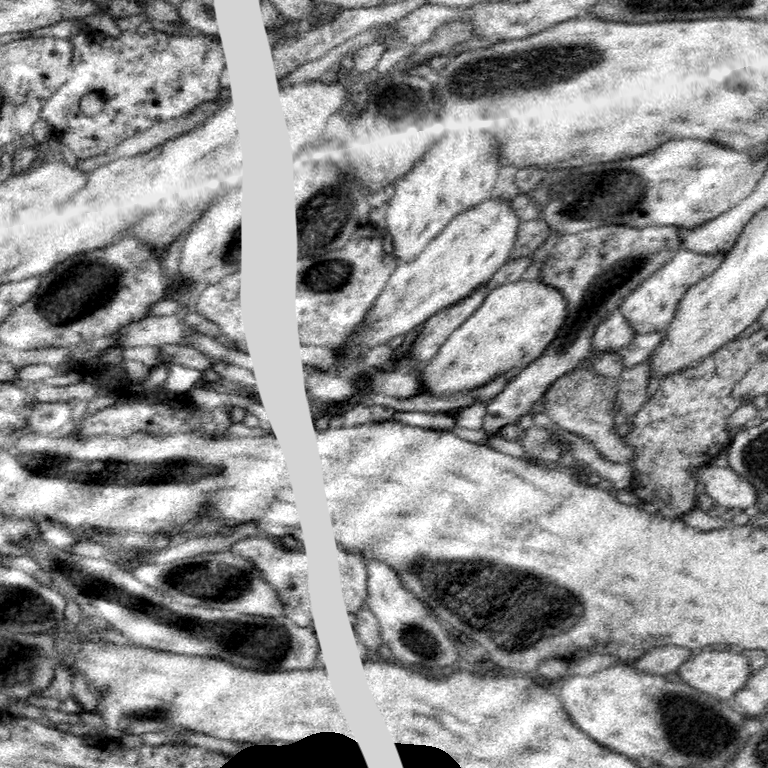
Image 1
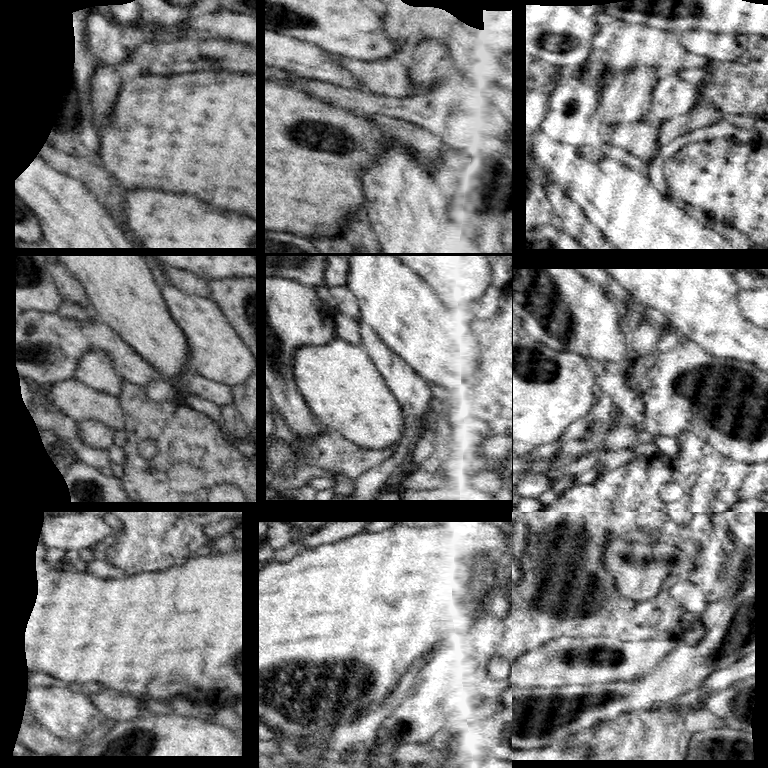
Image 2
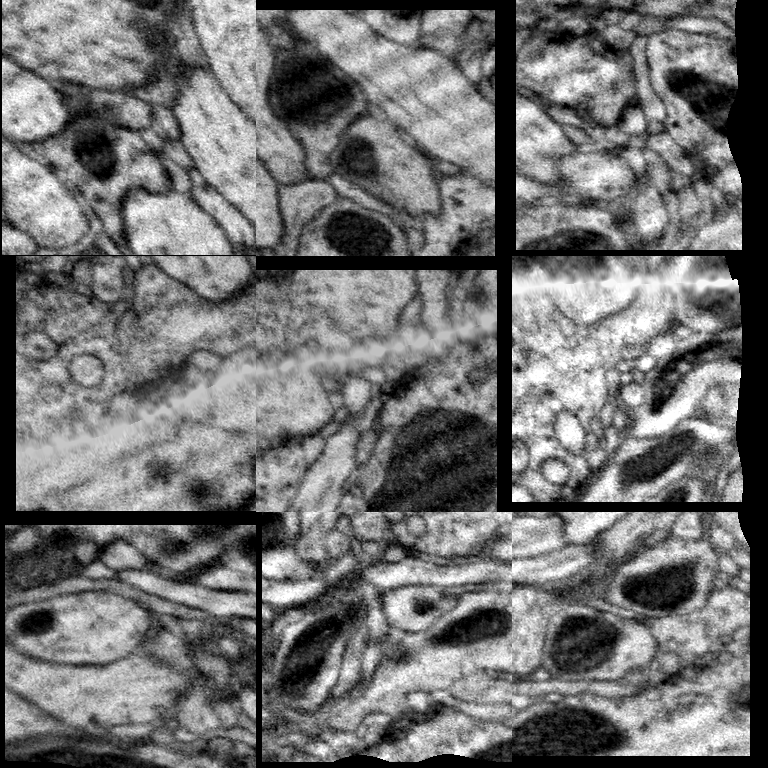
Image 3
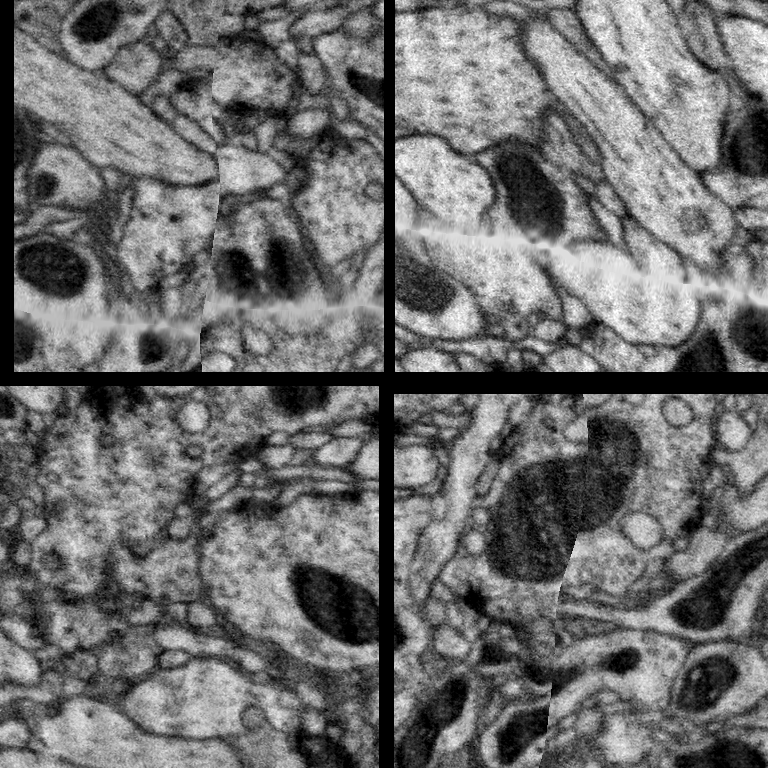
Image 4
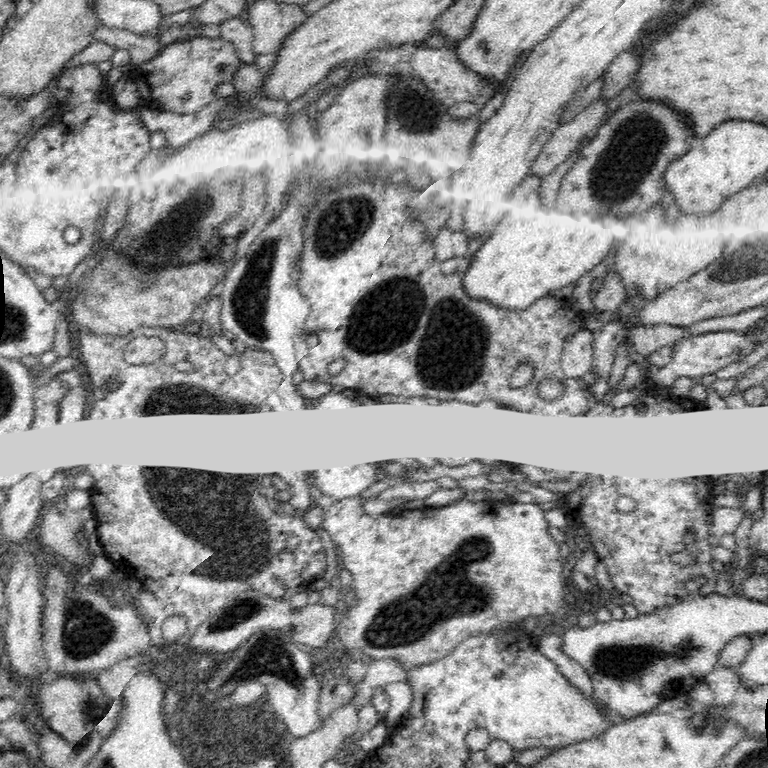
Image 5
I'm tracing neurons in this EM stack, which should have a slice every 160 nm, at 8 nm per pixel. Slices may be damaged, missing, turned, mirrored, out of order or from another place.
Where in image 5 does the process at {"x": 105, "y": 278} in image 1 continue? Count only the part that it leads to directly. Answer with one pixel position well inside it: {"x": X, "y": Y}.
{"x": 113, "y": 298}

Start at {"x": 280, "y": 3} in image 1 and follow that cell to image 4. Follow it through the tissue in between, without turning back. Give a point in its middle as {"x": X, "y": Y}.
{"x": 136, "y": 67}

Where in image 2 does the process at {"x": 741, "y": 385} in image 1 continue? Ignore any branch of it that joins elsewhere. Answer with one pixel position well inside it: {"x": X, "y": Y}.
{"x": 79, "y": 401}

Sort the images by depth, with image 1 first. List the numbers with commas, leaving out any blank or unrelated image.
1, 2, 3, 4, 5

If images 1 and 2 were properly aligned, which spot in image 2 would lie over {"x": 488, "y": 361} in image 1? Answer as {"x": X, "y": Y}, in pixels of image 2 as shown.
{"x": 369, "y": 434}

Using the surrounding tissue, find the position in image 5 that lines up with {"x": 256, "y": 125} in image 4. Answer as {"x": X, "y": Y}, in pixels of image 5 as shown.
{"x": 151, "y": 127}

